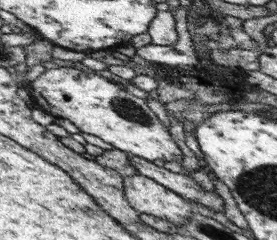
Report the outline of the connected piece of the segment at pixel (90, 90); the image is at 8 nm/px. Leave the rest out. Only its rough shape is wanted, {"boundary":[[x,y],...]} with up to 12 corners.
{"boundary":[[72,67],[29,83],[40,109],[128,154],[179,161],[143,99]]}

